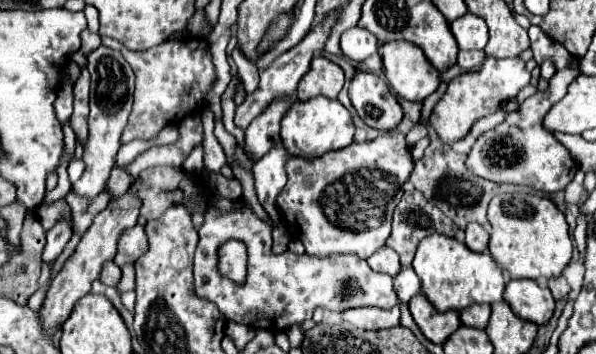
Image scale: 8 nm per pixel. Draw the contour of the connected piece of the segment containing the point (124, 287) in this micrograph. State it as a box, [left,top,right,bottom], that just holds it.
[118,265,136,293]

